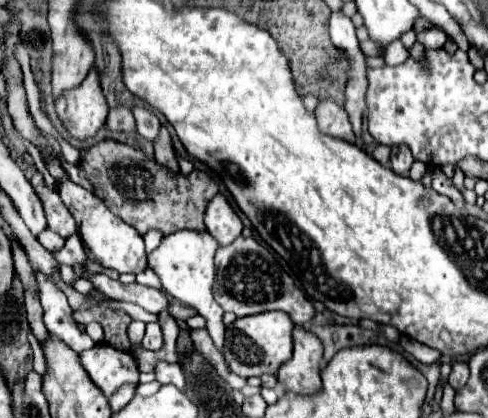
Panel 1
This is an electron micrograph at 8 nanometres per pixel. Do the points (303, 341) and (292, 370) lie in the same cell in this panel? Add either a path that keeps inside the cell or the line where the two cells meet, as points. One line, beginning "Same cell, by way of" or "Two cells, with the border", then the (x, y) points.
Same cell, by way of (308, 350)

